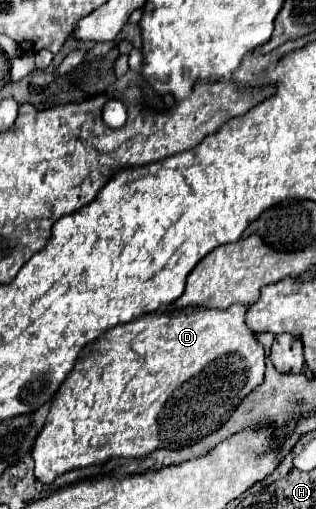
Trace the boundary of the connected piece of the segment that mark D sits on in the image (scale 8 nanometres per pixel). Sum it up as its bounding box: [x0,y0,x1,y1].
[31,305,265,483]

